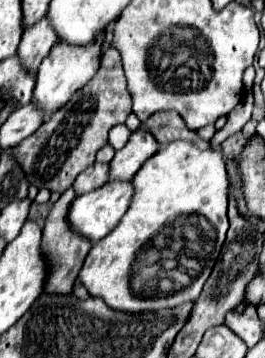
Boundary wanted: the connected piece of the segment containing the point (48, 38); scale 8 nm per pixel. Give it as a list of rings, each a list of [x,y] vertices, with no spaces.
[[[48,18],[38,20],[36,24],[28,26],[22,36],[22,44],[18,46],[18,58],[22,60],[22,66],[36,70],[38,64],[46,58],[50,48],[56,44],[58,36],[54,28],[50,26]]]

